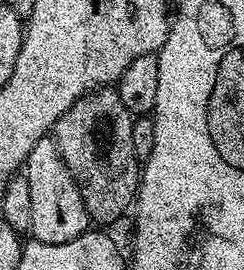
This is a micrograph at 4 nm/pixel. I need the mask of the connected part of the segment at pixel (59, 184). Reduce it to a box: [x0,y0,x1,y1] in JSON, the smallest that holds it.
[25,136,88,243]

